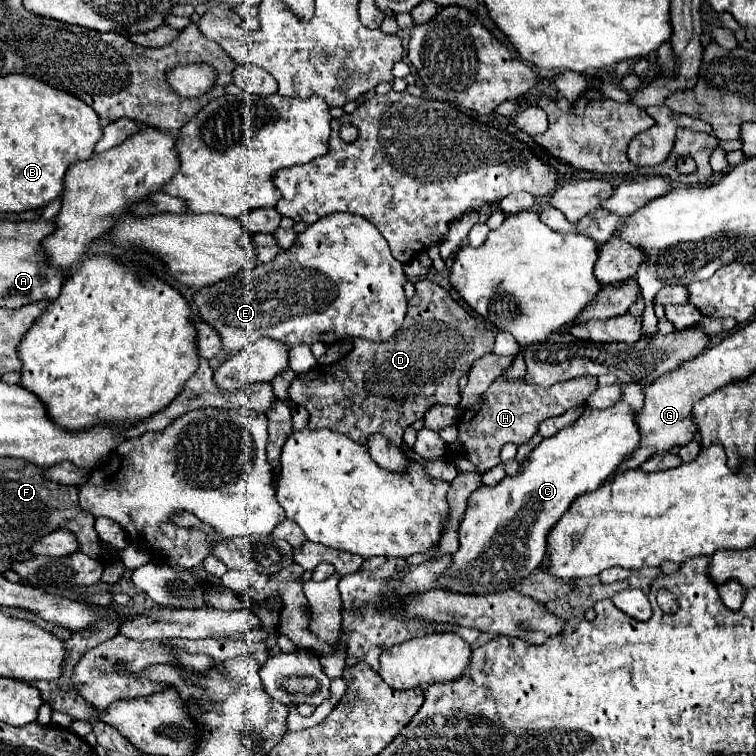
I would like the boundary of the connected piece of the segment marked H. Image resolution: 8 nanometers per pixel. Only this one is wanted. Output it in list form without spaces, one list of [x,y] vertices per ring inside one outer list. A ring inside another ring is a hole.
[[[497,377],[493,385],[485,391],[481,397],[481,405],[477,405],[471,415],[465,415],[465,419],[459,423],[459,439],[447,447],[447,459],[457,467],[459,473],[463,471],[477,471],[485,473],[491,467],[501,463],[501,447],[505,443],[527,443],[535,433],[543,419],[563,415],[565,411],[579,407],[587,401],[589,393],[597,389],[595,377],[577,377],[563,383],[557,383],[549,389],[543,389],[539,385],[529,385],[523,379],[509,381],[503,377]]]

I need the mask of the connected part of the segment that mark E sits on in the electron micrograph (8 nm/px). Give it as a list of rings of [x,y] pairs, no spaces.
[[[331,213],[299,233],[293,247],[285,253],[279,253],[273,261],[261,263],[249,271],[241,271],[237,277],[229,277],[195,293],[195,305],[199,307],[201,317],[221,335],[223,351],[217,355],[217,359],[225,361],[231,351],[241,351],[245,345],[251,345],[261,337],[281,339],[289,347],[299,343],[311,345],[315,341],[331,345],[345,335],[365,337],[379,343],[387,341],[405,319],[405,283],[407,275],[403,263],[391,255],[385,237],[371,221],[365,221],[365,217],[353,213]]]

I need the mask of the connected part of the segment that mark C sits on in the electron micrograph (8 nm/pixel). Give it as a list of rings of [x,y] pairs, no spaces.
[[[627,383],[617,405],[597,411],[585,409],[573,425],[543,439],[515,477],[507,475],[495,487],[481,485],[473,491],[459,525],[459,549],[453,553],[451,569],[439,579],[439,587],[487,595],[511,589],[529,577],[545,559],[549,529],[561,519],[573,499],[599,489],[637,449],[641,429],[635,419],[641,413],[641,405],[643,387]]]

